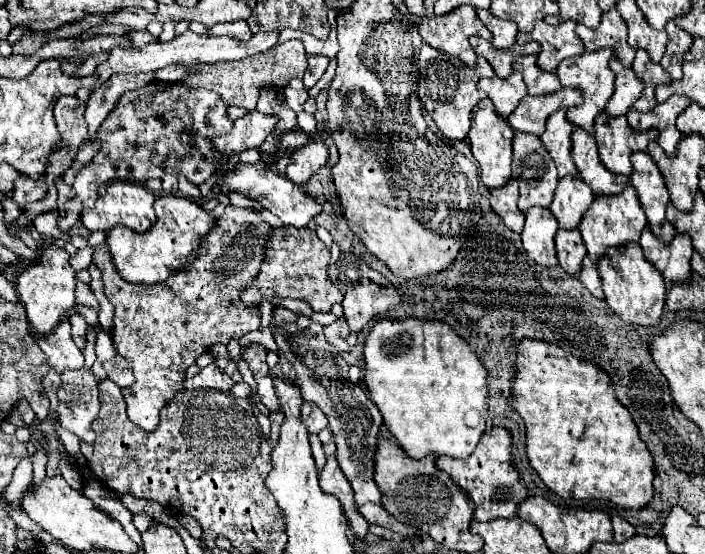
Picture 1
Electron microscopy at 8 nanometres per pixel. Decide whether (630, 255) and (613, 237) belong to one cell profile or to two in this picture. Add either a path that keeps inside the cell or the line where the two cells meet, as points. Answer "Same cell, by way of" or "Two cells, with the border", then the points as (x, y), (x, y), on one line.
Two cells, with the border (597, 266), (611, 248), (620, 250), (626, 245), (639, 243)

